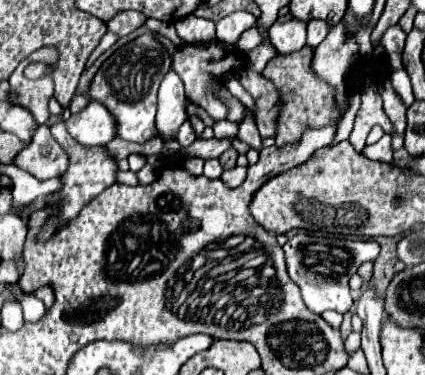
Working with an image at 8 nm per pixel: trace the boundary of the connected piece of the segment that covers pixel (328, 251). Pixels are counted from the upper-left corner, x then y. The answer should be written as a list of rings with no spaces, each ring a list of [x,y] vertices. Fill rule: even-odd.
[[[304,232],[290,236],[282,248],[286,254],[288,274],[302,290],[302,300],[314,314],[322,314],[326,310],[336,310],[344,314],[352,306],[352,296],[348,288],[350,276],[358,270],[364,258],[370,258],[370,252],[380,252],[380,244],[374,240],[350,240],[350,238],[344,240],[344,238],[312,236]],[[340,258],[356,260],[356,264],[354,262],[340,264]]]

